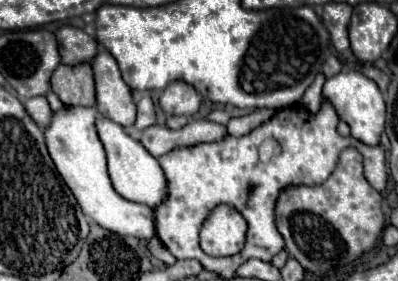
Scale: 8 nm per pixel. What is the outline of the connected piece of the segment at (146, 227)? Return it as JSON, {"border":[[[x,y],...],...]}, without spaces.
{"border":[[[64,106],[58,112],[54,112],[50,124],[44,128],[44,140],[50,158],[54,160],[58,174],[62,176],[62,180],[78,200],[82,212],[90,220],[98,222],[100,226],[116,234],[148,240],[156,236],[152,208],[144,204],[128,202],[120,198],[120,194],[116,194],[116,190],[112,188],[106,170],[104,146],[94,128],[94,116],[96,116],[96,108],[84,108],[84,106]]]}

